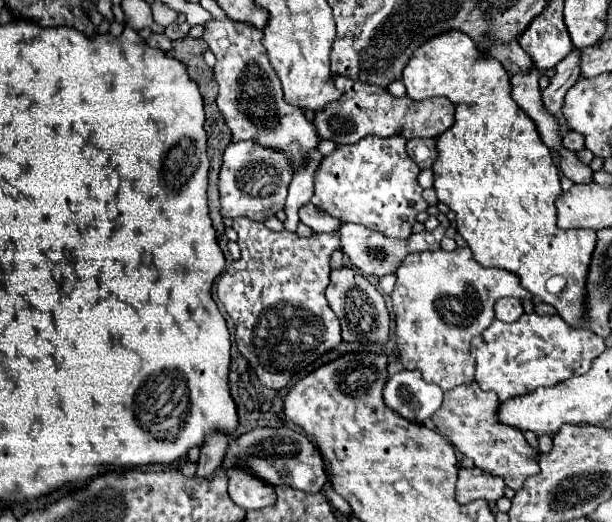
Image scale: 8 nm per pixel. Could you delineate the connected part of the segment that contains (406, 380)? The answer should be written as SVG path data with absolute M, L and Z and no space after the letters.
M401 371L385 383L383 399L397 415L415 423L423 423L435 413L435 409L439 409L443 391L439 385L423 381L423 377L419 377L415 371Z

